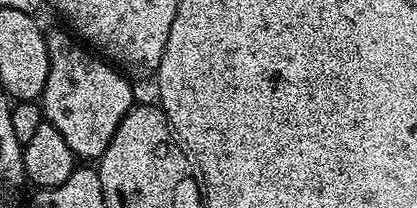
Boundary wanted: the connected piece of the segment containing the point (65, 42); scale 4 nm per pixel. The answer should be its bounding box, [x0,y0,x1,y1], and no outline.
[42,33,133,159]

